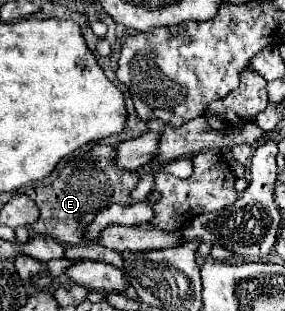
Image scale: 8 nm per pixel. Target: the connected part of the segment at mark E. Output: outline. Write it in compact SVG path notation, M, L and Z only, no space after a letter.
M91 142L67 156L57 180L41 184L35 188L35 204L41 210L39 220L31 226L37 236L53 238L59 244L79 244L81 242L81 224L89 224L95 214L109 204L129 204L129 192L137 186L139 174L119 170L113 164L115 146L103 146Z

